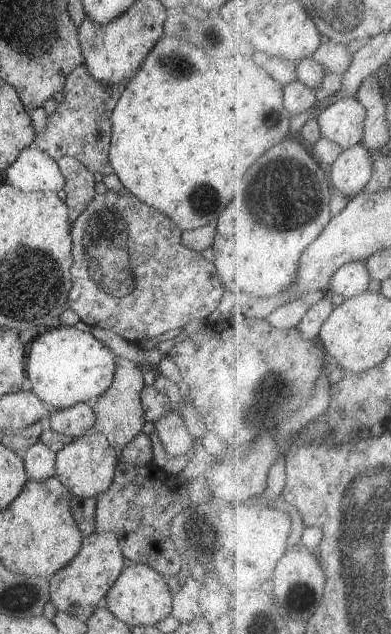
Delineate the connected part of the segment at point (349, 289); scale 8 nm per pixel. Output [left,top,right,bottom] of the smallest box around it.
[331,261,372,298]

